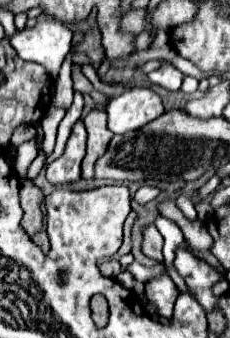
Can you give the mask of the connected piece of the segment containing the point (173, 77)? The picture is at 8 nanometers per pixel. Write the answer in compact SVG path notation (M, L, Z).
M160 60L160 66L154 72L150 72L150 82L176 92L182 86L182 72L168 60Z

